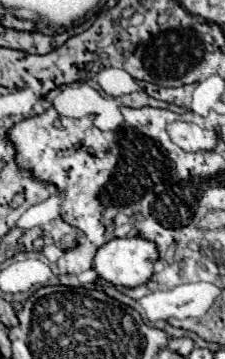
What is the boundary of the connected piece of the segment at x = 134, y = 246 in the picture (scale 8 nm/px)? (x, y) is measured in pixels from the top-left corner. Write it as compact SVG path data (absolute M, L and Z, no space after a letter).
M123 237L105 243L93 259L97 275L115 287L139 287L153 275L157 249L141 237Z

